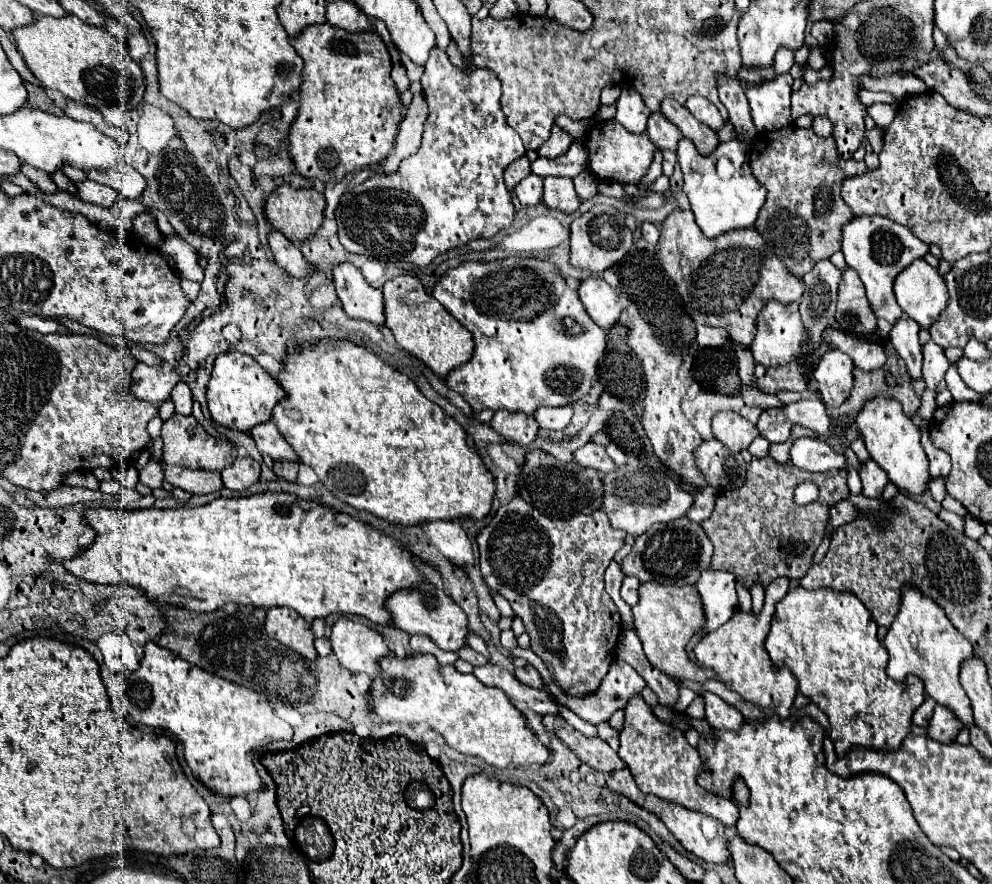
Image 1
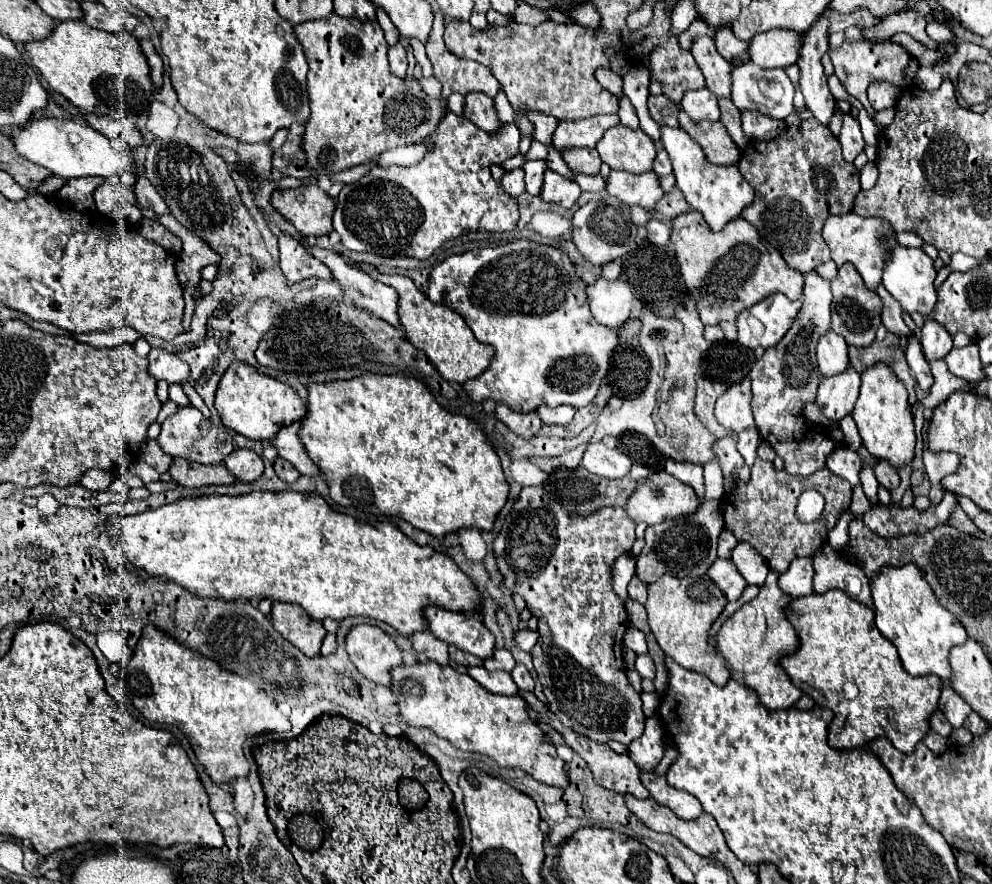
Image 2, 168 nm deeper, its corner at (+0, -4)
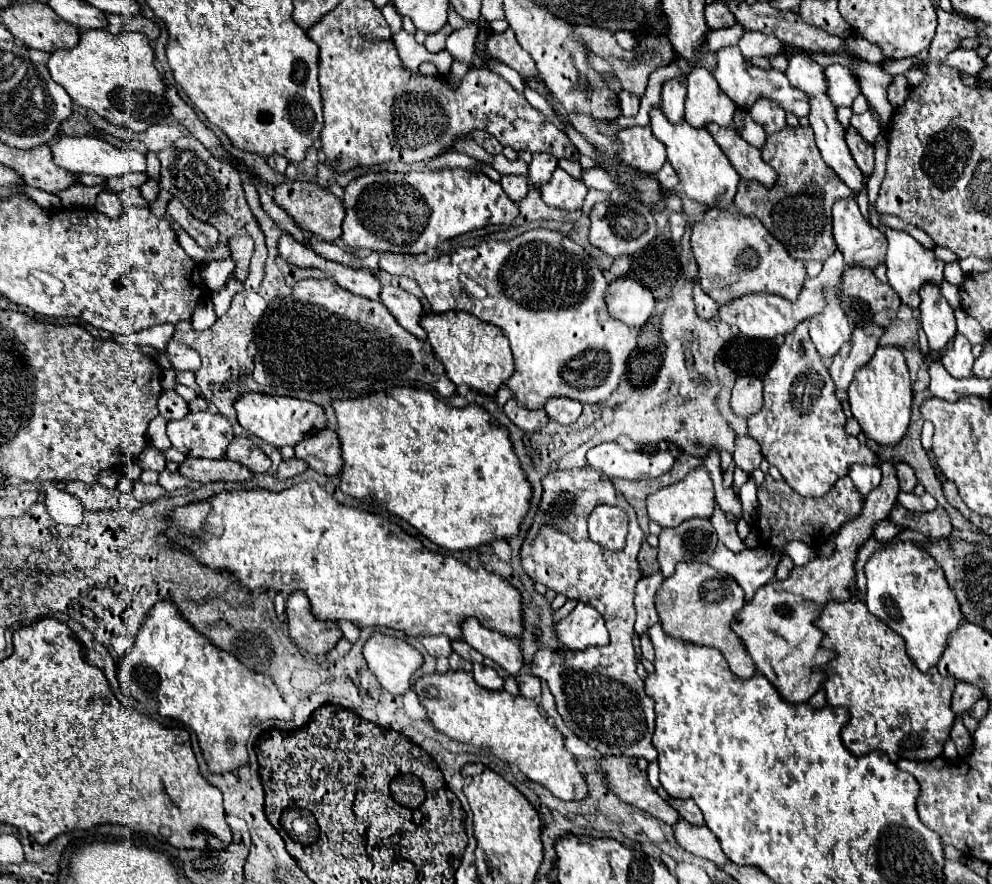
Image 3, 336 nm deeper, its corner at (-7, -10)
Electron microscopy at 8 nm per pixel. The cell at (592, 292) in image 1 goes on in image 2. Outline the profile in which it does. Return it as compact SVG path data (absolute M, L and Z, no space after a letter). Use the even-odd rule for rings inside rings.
M598 278L592 286L588 286L588 300L592 316L612 328L620 328L632 310L634 292L624 280L606 280Z

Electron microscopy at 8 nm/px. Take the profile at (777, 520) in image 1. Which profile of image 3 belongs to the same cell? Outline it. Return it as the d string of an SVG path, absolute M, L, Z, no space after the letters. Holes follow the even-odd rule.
M765 474L763 484L757 488L757 500L759 500L759 510L753 526L759 532L759 542L763 546L769 546L773 542L773 548L781 554L785 554L785 546L793 540L799 540L807 546L823 544L847 520L853 520L863 508L863 500L855 490L853 482L849 480L849 476L839 478L835 488L831 488L827 496L803 498L785 480L773 480L769 474Z

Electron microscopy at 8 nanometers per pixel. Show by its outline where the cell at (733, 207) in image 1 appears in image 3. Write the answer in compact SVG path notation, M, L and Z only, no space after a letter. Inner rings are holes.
M655 106L651 110L651 130L667 146L667 160L675 168L687 198L691 198L697 204L705 204L709 208L733 206L733 198L737 194L737 186L741 178L705 128L691 128L687 122L671 124L663 116L659 106Z

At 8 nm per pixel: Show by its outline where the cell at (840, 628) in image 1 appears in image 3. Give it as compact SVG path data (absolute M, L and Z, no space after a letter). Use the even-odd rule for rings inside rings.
M831 600L823 608L821 616L815 620L815 626L823 632L821 646L837 654L827 666L823 666L823 688L829 706L843 706L851 714L847 726L841 730L841 740L849 748L849 752L855 756L863 756L873 750L883 750L889 754L891 762L897 762L901 758L933 760L941 756L953 720L957 718L955 712L951 712L951 694L957 684L955 678L943 678L935 668L925 674L919 672L917 666L905 654L903 638L895 634L887 624L883 624L875 614L871 614L861 600Z

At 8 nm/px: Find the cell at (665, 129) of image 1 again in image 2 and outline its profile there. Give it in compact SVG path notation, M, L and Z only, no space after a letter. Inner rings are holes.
M664 94L650 96L650 98L648 98L648 108L650 108L652 118L654 118L658 124L664 122L666 126L672 126L672 128L678 126L680 106L676 106L676 104L674 104L670 98L666 98Z

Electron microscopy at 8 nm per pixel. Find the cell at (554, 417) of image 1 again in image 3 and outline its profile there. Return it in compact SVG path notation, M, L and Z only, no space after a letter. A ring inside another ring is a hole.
M549 398L543 408L551 420L559 422L561 426L569 426L581 416L583 404L569 398Z

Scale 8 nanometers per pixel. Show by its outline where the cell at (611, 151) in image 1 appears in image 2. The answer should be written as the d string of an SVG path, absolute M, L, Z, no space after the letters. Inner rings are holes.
M622 124L612 126L608 132L604 132L596 150L602 162L606 162L610 168L626 170L632 174L650 172L656 158L654 140L640 128L632 130Z

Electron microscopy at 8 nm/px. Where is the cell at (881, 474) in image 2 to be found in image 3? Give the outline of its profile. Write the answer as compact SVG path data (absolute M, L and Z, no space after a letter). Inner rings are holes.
M897 462L895 464L895 470L897 470L897 478L899 478L899 488L903 492L913 492L915 484L917 484L917 478L915 478L915 472L909 464L905 462Z

